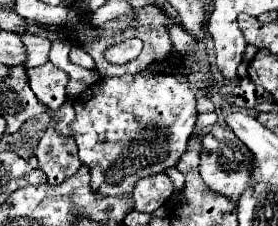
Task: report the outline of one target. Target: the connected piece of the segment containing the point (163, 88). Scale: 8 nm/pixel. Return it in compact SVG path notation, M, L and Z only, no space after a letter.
M199 42L193 48L193 54L187 64L179 70L179 74L157 74L157 72L139 72L135 76L125 74L117 78L103 78L89 86L83 94L79 94L73 102L75 108L75 122L73 138L77 140L79 160L91 168L91 186L95 192L103 196L123 196L131 194L133 186L139 178L165 172L167 168L175 166L185 152L187 140L193 132L197 120L195 108L195 92L205 90L213 84L209 74L209 60L205 52L205 44Z

